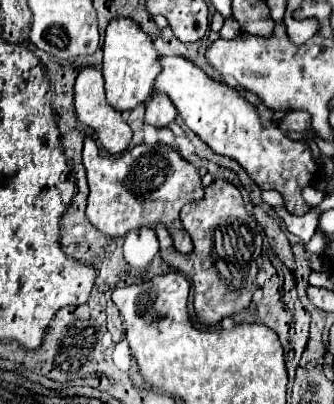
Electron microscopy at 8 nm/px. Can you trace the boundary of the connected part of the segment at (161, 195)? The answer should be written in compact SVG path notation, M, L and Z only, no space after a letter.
M85 139L83 165L87 169L89 183L85 215L97 231L109 237L125 237L133 229L157 227L159 223L165 223L173 237L175 249L185 255L193 253L193 243L181 227L179 211L183 205L203 199L203 185L197 167L165 145L149 147L141 143L119 157L101 155L93 139Z

